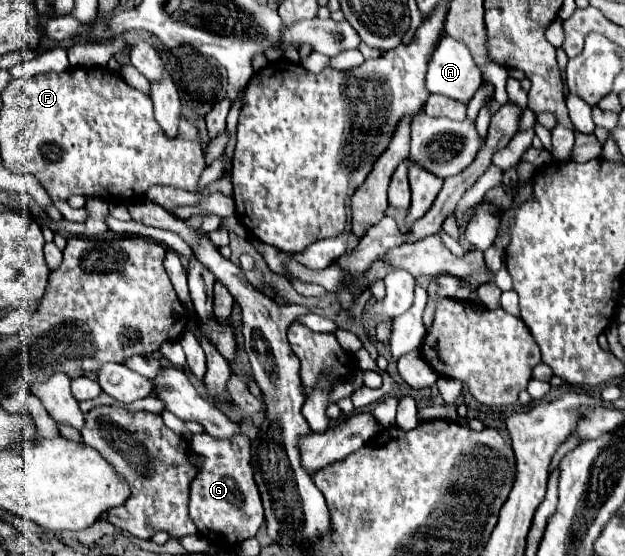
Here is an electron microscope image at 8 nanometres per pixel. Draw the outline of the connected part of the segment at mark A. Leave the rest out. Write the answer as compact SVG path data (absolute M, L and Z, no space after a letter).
M443 35L429 61L429 93L439 93L469 103L469 99L481 87L481 83L483 75L477 63L473 61L473 55L467 49L467 45L463 41Z

